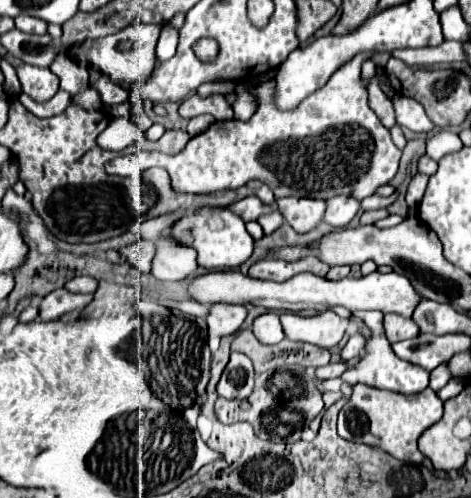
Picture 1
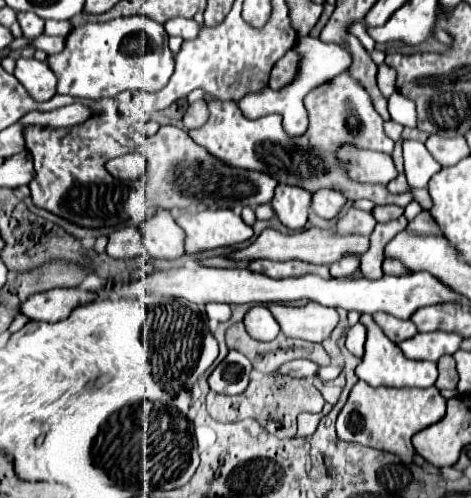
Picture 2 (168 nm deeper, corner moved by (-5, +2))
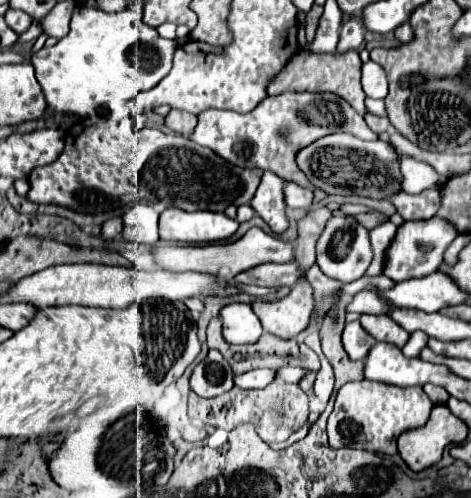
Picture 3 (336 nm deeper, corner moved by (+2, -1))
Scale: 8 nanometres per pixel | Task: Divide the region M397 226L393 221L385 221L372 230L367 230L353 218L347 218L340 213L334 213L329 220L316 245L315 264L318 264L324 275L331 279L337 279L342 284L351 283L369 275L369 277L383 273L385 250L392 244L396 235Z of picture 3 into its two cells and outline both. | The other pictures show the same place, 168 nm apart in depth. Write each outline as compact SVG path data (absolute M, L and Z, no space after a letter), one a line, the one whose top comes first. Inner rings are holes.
M334 213L329 220L316 245L315 264L318 264L324 275L337 279L342 284L356 281L366 274L372 261L373 251L369 241L369 230L353 218L347 218L340 213Z
M389 220L369 230L369 241L373 251L373 258L365 275L373 277L383 273L385 250L388 250L389 245L392 244L396 231L397 226L393 221Z

